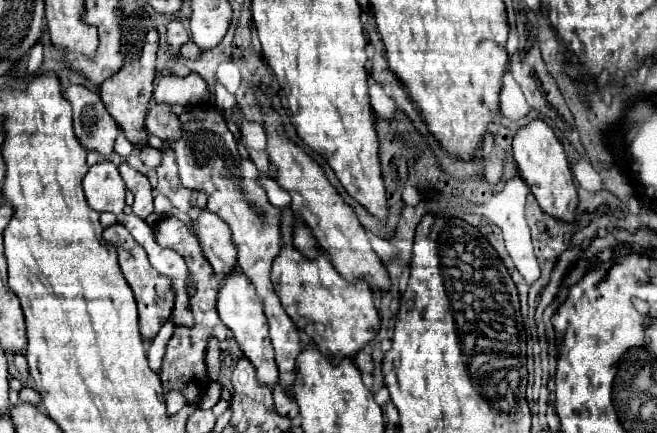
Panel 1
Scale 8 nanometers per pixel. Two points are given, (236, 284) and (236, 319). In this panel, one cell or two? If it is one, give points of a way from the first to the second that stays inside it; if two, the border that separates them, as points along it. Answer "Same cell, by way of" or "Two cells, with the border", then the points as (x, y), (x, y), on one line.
Same cell, by way of (240, 319)

